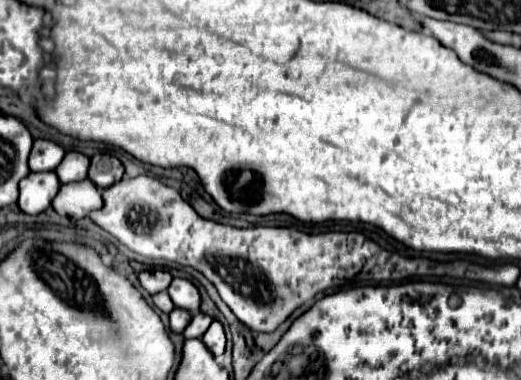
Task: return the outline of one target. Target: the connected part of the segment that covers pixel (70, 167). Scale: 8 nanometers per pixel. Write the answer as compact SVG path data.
M67 152L65 158L61 160L61 166L57 166L55 174L57 178L67 184L67 182L77 182L87 178L87 168L89 168L89 158L81 152Z

